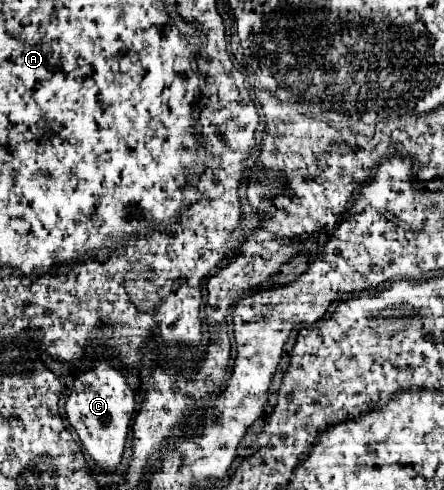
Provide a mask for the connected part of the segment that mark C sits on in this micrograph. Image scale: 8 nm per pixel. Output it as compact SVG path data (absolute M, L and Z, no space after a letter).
M104 359L96 361L94 369L86 371L74 381L74 389L66 401L66 417L86 455L90 455L90 459L96 461L104 473L112 473L120 465L134 411L134 391L126 383L126 377Z

